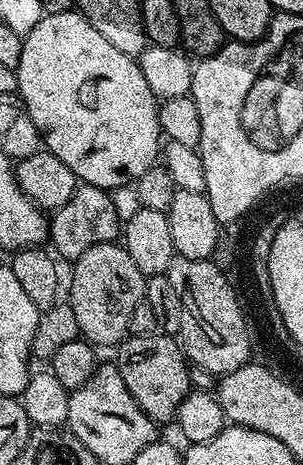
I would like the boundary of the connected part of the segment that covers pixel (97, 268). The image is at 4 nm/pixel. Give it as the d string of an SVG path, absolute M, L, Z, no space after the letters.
M119 242L103 243L94 245L94 249L86 249L86 253L75 259L71 267L72 280L69 283L67 280L66 283L66 299L72 304L81 336L100 349L110 346L111 343L119 344L128 335L130 313L134 313L134 305L144 302L146 277L140 272L138 265L130 261L130 253Z

